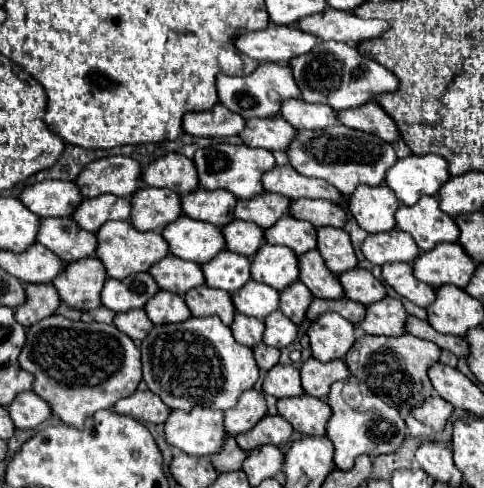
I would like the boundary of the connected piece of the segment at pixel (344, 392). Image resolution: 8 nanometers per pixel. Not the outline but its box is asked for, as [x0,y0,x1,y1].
[326,375,406,469]

